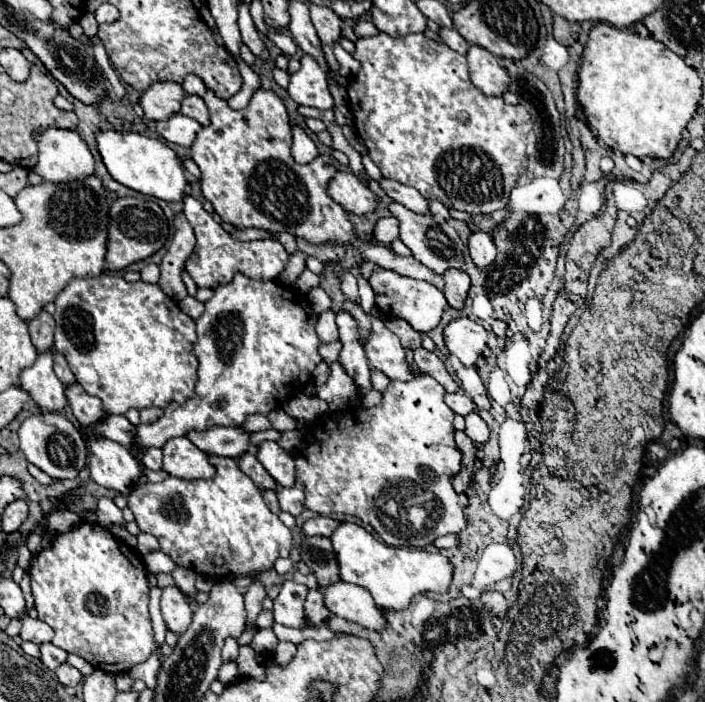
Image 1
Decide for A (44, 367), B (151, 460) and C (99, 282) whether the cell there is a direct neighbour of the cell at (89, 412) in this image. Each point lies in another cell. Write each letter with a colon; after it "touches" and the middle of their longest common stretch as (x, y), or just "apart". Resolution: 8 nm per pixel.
A: touches (66, 397)
B: apart
C: touches (92, 396)

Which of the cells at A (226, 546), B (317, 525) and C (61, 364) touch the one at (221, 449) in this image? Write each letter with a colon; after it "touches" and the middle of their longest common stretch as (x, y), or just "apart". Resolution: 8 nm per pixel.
A: touches (223, 456)
B: apart
C: apart

